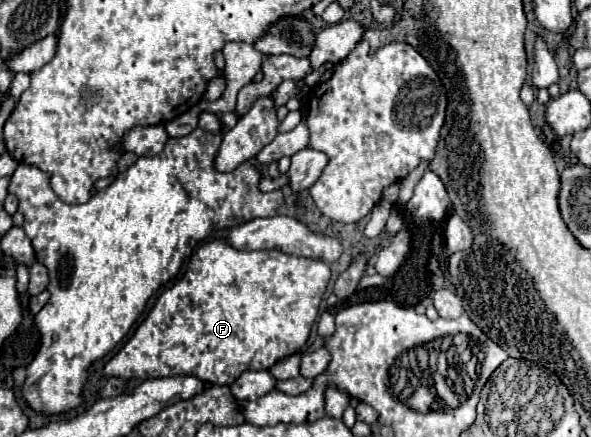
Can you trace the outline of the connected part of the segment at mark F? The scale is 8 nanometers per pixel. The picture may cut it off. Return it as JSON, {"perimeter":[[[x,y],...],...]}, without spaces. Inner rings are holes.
{"perimeter":[[[214,238],[210,242],[204,242],[202,246],[198,246],[198,250],[192,254],[192,260],[188,264],[186,274],[168,290],[164,290],[152,312],[146,316],[146,320],[138,326],[138,330],[134,332],[134,336],[124,344],[124,348],[106,364],[104,374],[108,376],[118,376],[118,378],[140,378],[140,380],[150,380],[150,378],[166,378],[166,376],[184,376],[184,374],[192,374],[196,378],[200,378],[202,382],[208,384],[226,384],[230,386],[244,370],[268,370],[270,366],[274,366],[278,360],[292,356],[296,352],[300,352],[310,336],[312,324],[318,316],[318,306],[322,300],[322,294],[326,290],[326,284],[330,280],[330,268],[326,266],[326,262],[316,260],[316,258],[296,258],[290,254],[284,254],[282,250],[236,250],[232,248],[224,238]]]}

